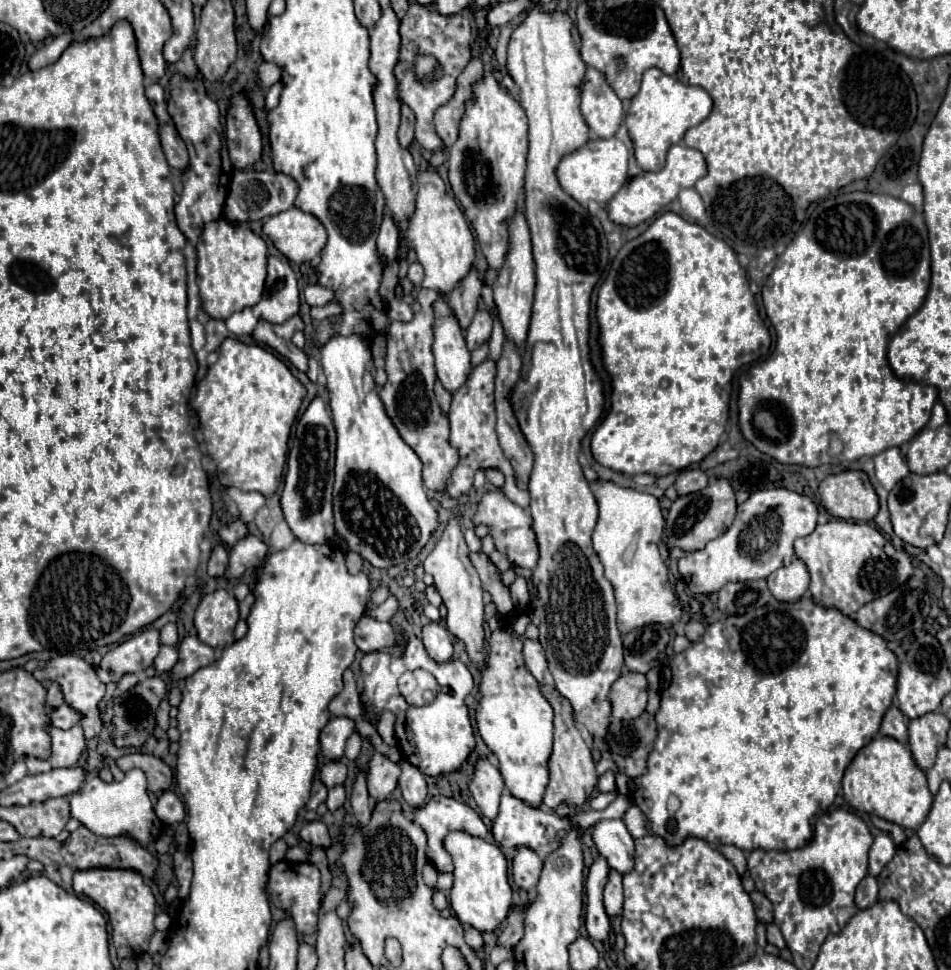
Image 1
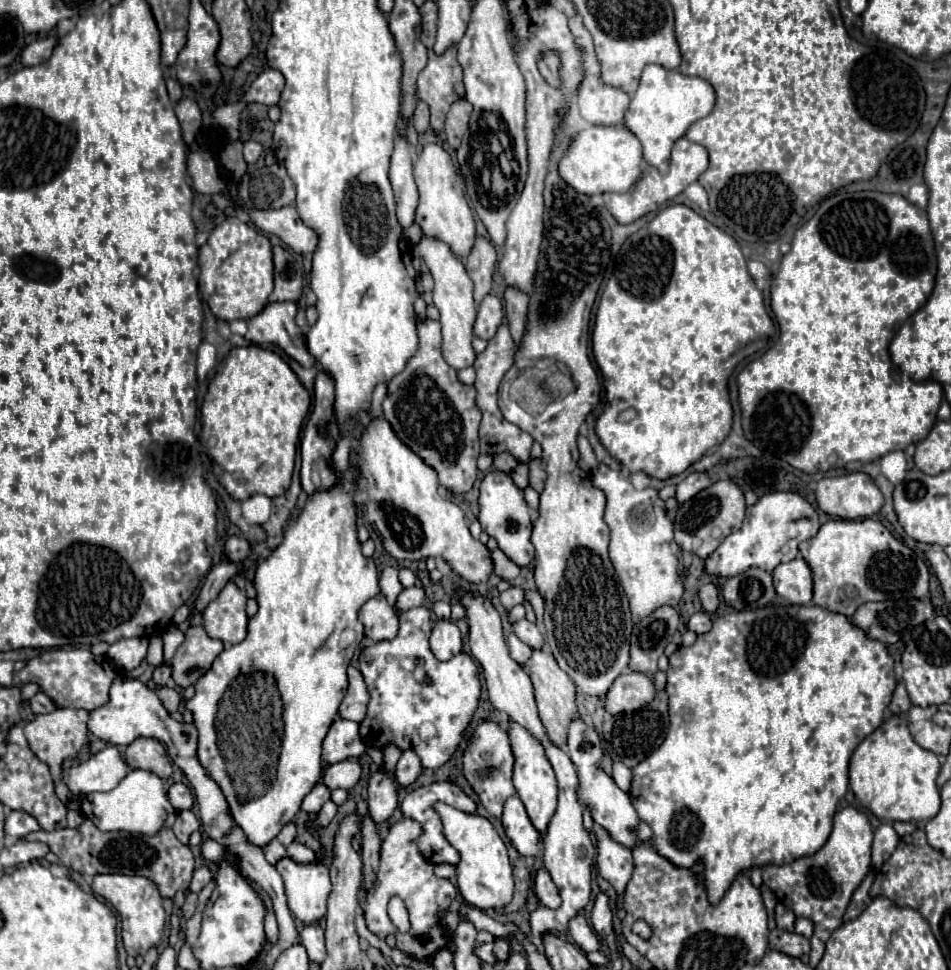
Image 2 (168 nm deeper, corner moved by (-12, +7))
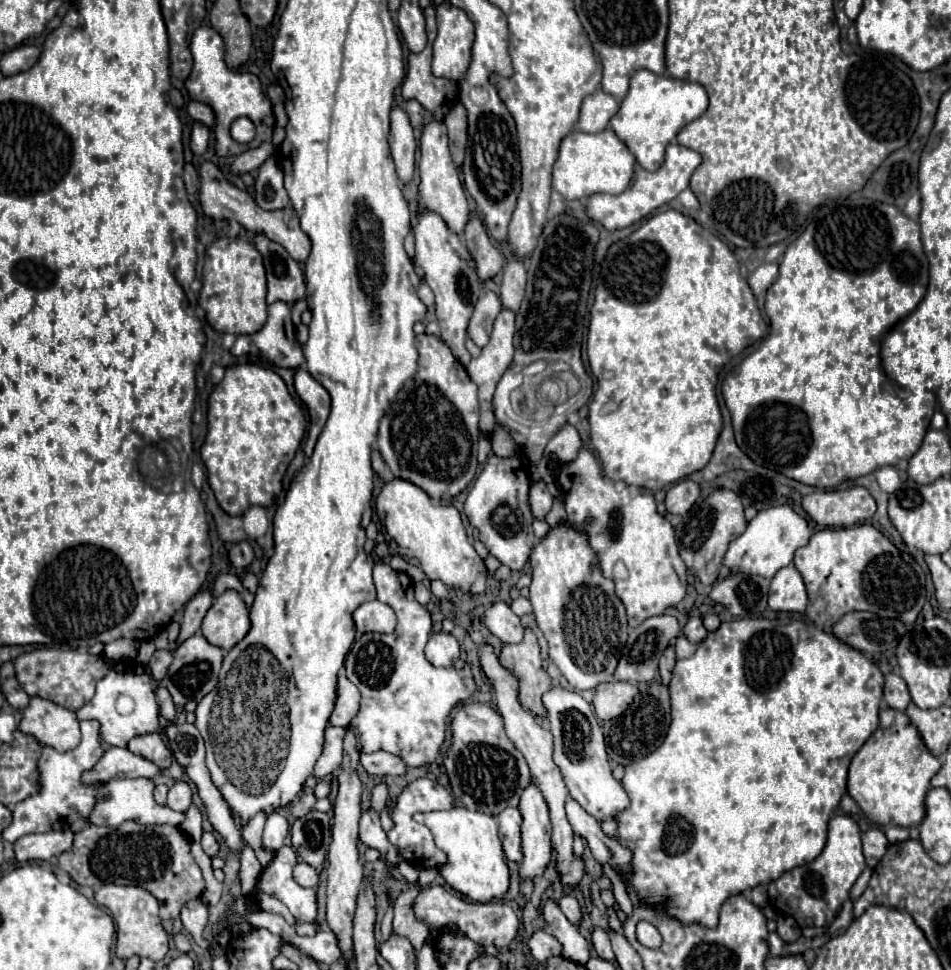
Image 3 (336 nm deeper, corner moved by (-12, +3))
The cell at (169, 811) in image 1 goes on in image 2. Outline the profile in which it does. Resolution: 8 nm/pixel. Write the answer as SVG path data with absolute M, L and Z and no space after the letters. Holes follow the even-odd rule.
M173 783L167 791L167 797L171 801L171 805L177 809L177 811L185 811L185 809L191 809L193 807L193 795L191 795L191 789L185 785L185 783Z

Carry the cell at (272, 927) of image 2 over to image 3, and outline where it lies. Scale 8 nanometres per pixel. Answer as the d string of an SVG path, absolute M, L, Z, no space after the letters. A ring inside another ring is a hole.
M247 845L247 847L244 847L240 856L239 877L243 895L247 895L254 889L262 871L263 868L259 861L257 861L253 849Z

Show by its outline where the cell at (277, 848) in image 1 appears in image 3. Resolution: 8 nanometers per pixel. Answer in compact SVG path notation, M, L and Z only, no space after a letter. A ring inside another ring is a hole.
M273 813L265 823L265 833L263 833L265 849L277 851L279 847L285 845L287 835L289 835L289 821L281 813Z

